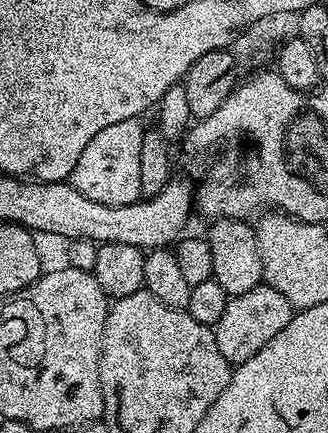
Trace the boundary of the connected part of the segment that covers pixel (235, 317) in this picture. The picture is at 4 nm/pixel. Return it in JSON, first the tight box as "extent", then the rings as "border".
{"extent":[215,285,295,365],"border":[[[262,285],[251,289],[251,293],[232,296],[215,328],[219,353],[227,357],[230,365],[255,357],[255,353],[259,353],[259,349],[263,349],[263,345],[271,341],[271,337],[276,337],[293,320],[294,314],[295,308],[287,301],[287,297],[283,297],[283,293],[279,293],[279,289]]]}

